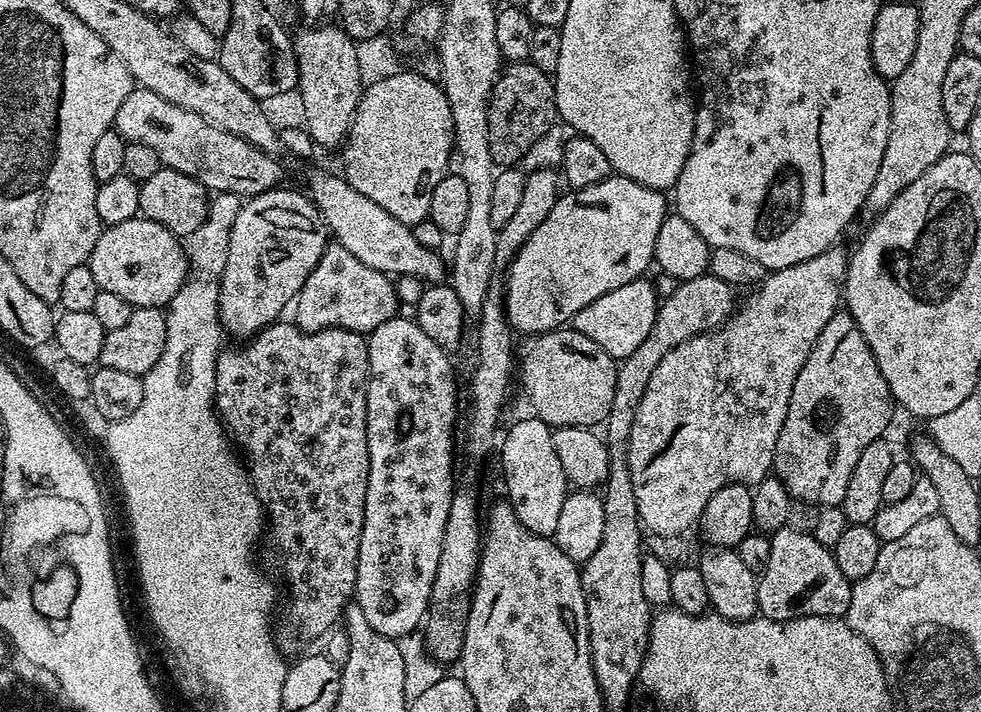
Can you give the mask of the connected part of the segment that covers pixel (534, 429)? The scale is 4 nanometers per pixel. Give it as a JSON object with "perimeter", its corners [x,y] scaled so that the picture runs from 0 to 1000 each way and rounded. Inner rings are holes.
{"perimeter":[[[539,587],[528,591],[516,607],[513,608],[508,640],[510,635],[510,646],[514,650],[517,706],[521,708],[524,722],[528,722],[528,733],[532,733],[536,744],[549,753],[562,754],[569,739],[569,722],[573,722],[573,705],[581,690],[573,649],[569,649],[569,638],[565,638],[564,603],[557,593]]]}

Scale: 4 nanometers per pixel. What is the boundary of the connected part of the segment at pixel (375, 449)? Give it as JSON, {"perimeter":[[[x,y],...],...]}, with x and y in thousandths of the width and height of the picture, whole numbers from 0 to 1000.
{"perimeter":[[[405,441],[400,448],[389,452],[389,458],[385,458],[379,466],[374,468],[375,480],[375,552],[373,553],[373,610],[375,611],[375,636],[377,638],[377,660],[375,662],[375,676],[373,677],[373,711],[371,712],[371,732],[369,733],[369,756],[365,767],[365,789],[363,791],[363,829],[361,833],[361,847],[369,857],[369,862],[373,862],[373,868],[377,872],[377,879],[381,879],[381,885],[385,885],[385,890],[397,893],[399,899],[411,900],[411,893],[416,893],[420,886],[427,883],[431,878],[435,862],[436,848],[440,843],[440,824],[442,823],[442,806],[446,801],[446,784],[451,778],[451,750],[455,750],[455,728],[459,722],[459,705],[461,704],[461,692],[463,690],[463,673],[461,674],[461,605],[465,601],[465,528],[461,524],[461,511],[457,507],[458,496],[454,490],[446,487],[442,480],[438,480],[438,475],[434,475],[434,469],[430,469],[430,463],[424,456],[423,448],[416,447],[411,449],[411,442]]]}

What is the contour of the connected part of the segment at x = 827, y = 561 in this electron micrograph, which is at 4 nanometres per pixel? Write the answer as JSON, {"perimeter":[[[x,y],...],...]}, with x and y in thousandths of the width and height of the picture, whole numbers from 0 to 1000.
{"perimeter":[[[800,739],[786,749],[783,765],[785,789],[779,792],[779,802],[774,805],[771,817],[774,864],[783,871],[798,872],[823,865],[863,867],[869,820],[858,801],[854,801],[848,771],[838,767],[827,746],[814,747],[807,740]]]}

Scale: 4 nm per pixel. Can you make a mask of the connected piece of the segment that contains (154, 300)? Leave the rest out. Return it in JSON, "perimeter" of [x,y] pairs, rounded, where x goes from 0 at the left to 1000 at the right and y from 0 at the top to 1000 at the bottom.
{"perimeter":[[[144,302],[137,305],[133,312],[109,316],[102,327],[89,374],[96,379],[96,392],[99,393],[102,409],[121,413],[128,419],[128,424],[133,424],[136,433],[167,433],[177,419],[177,413],[181,413],[181,407],[194,388],[194,372],[188,355],[185,333],[169,323],[169,317],[150,309]]]}

